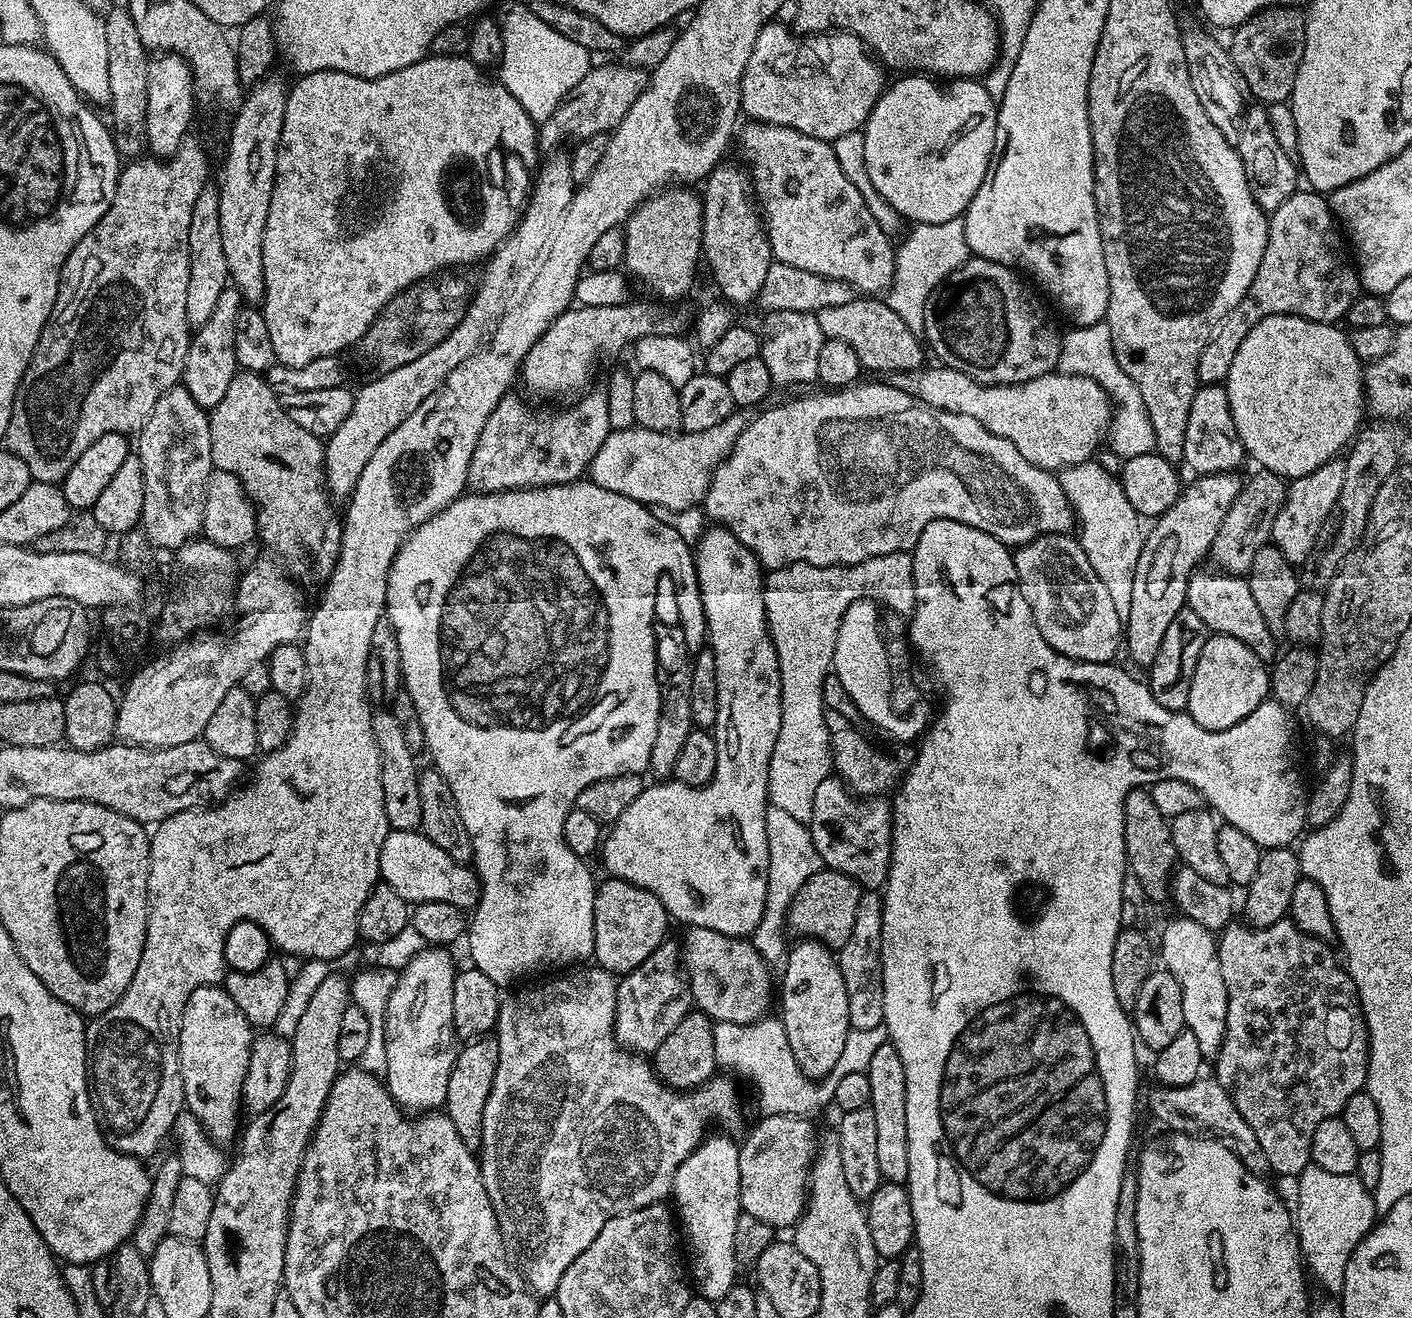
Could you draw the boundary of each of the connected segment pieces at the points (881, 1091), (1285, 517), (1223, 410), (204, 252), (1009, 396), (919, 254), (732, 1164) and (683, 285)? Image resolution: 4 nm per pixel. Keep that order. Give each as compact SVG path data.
M890 1042L878 1046L870 1057L870 1107L874 1110L874 1122L878 1141L878 1170L889 1184L904 1184L910 1174L908 1153L908 1127L906 1126L906 1070L902 1070L902 1058Z
M1343 459L1327 460L1318 470L1309 476L1299 476L1287 485L1284 505L1274 518L1271 543L1293 566L1303 565L1304 559L1316 549L1316 539L1321 526L1328 521L1328 515L1338 502L1338 493L1342 491L1342 482L1346 475Z
M1220 384L1197 387L1194 402L1190 402L1190 418L1186 418L1186 450L1183 463L1193 468L1193 473L1209 476L1219 472L1236 472L1239 464L1246 460L1242 438L1238 438L1238 426L1234 426L1234 414L1230 414L1228 392Z
M208 183L194 202L194 215L190 217L190 283L186 286L186 322L189 329L201 328L210 318L222 290L229 287L226 254L222 251L222 226L218 222L220 189Z
M921 367L914 372L893 372L890 383L932 408L946 410L950 414L966 414L966 418L974 418L974 422L982 422L982 426L998 434L998 438L1006 438L1006 442L1014 442L1014 446L1018 446L1018 454L1022 454L1026 462L1039 468L1059 470L1070 467L1071 464L1091 461L1097 455L1096 447L1105 439L1108 425L1112 423L1114 405L1108 399L1106 390L1102 390L1098 382L1085 376L1071 376L1057 370L1021 384L985 384L975 375L967 376L953 368L928 367Z
M963 219L933 224L917 224L913 232L896 248L896 265L892 285L886 293L886 303L912 333L924 330L924 308L930 293L944 283L949 274L956 272L970 259Z
M705 1135L698 1147L682 1162L682 1166L678 1166L670 1196L673 1201L676 1199L674 1212L678 1217L683 1239L684 1236L688 1239L686 1260L690 1265L691 1283L699 1295L715 1302L720 1300L722 1294L726 1294L726 1290L730 1290L738 1280L736 1276L738 1265L734 1258L734 1226L738 1226L738 1218L742 1209L740 1206L740 1171L738 1170L740 1149L737 1141L732 1141L728 1136L712 1135Z
M665 186L643 200L622 228L623 267L633 281L641 280L653 297L664 302L680 302L692 288L696 263L701 263L704 201L688 186Z

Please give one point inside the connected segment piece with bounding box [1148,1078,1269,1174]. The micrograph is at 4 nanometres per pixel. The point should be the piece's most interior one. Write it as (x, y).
(1204, 1107)

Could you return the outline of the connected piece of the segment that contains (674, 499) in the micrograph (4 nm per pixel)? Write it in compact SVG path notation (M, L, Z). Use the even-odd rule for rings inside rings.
M734 414L730 418L718 422L718 426L710 426L710 430L701 432L680 430L675 434L669 434L646 430L639 426L611 431L608 433L606 442L602 442L598 454L594 454L592 463L588 466L587 475L598 486L602 486L606 490L614 490L618 494L626 494L626 498L634 498L634 502L639 504L662 506L676 512L695 509L695 504L697 507L708 492L713 470L727 458L730 450L734 450L734 442L738 442L738 438L742 434L746 420L745 417L740 416L743 415Z

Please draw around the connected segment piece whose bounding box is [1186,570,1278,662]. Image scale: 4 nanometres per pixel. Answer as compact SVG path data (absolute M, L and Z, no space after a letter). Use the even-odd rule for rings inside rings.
M1197 570L1192 573L1188 583L1186 607L1194 610L1194 614L1198 614L1198 618L1202 618L1202 622L1206 622L1209 633L1238 638L1238 642L1242 642L1246 646L1250 646L1250 650L1254 650L1258 659L1265 662L1275 661L1278 655L1277 633L1272 632L1270 626L1266 626L1266 618L1262 618L1257 604L1254 603L1254 594L1250 594L1247 579L1243 576L1221 574L1216 570L1204 571Z

